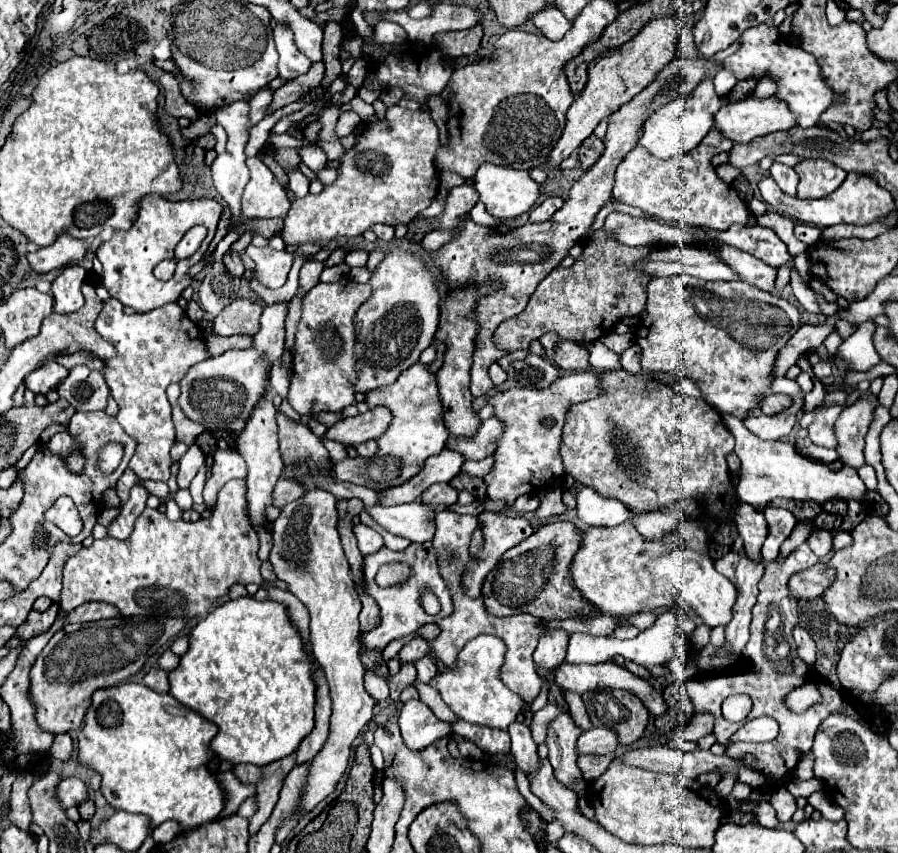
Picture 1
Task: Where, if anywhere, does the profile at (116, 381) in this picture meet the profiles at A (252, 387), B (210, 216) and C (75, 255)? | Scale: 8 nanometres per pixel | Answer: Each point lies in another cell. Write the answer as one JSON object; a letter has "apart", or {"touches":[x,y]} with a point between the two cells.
{"A":{"touches":[191,366]},"B":{"touches":[156,307]},"C":"apart"}

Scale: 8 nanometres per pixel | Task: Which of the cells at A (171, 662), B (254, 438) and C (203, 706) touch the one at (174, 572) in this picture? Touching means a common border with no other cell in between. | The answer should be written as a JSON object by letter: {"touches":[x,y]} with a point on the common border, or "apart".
{"A":"apart","B":{"touches":[246,492]},"C":{"touches":[208,612]}}

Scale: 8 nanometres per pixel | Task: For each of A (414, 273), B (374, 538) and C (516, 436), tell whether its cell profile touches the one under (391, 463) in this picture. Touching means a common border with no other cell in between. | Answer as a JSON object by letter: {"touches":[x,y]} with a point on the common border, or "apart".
{"A":{"touches":[395,380]},"B":"apart","C":"apart"}

